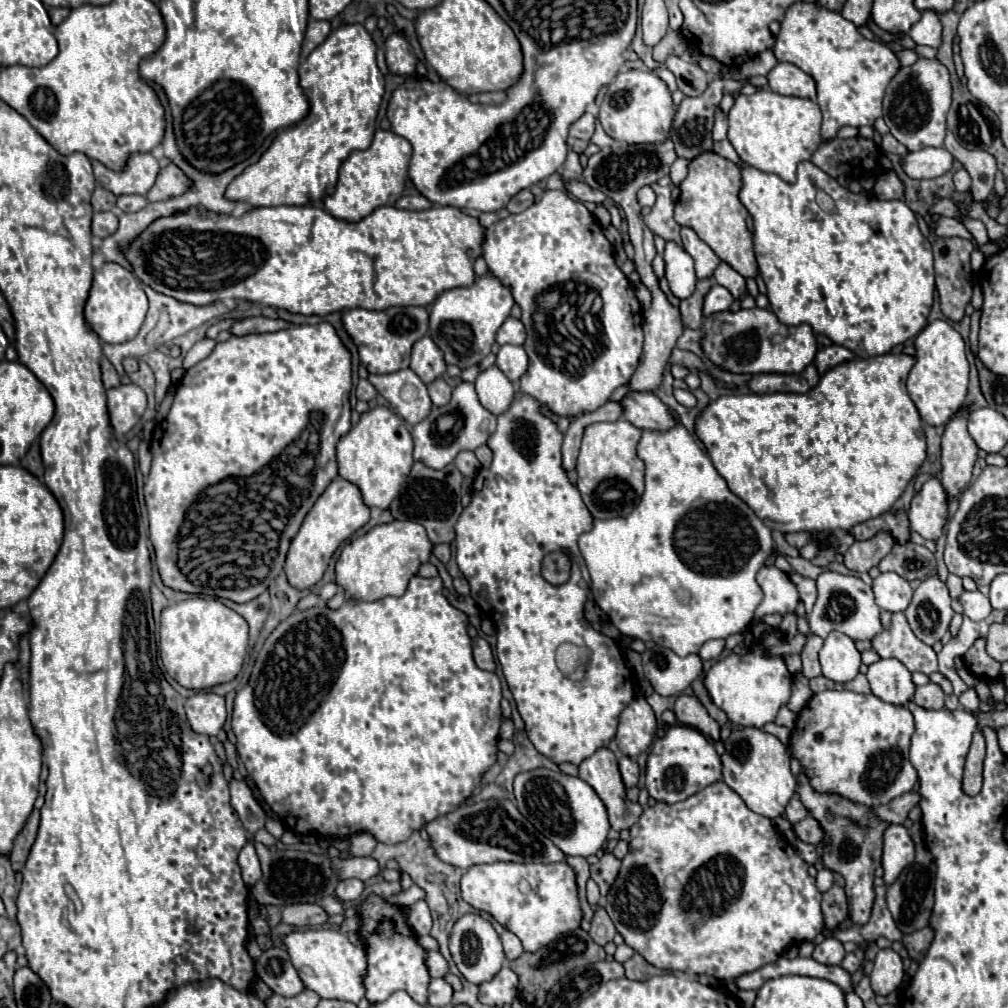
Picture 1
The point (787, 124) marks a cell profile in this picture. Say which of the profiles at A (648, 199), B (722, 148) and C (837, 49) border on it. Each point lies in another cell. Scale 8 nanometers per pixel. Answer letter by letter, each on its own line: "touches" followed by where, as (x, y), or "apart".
A: apart
B: touches (736, 152)
C: touches (822, 118)

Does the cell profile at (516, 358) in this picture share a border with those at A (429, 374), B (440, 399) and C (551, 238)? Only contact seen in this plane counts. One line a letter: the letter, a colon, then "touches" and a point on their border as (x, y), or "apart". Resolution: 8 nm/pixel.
A: apart
B: apart
C: touches (528, 363)

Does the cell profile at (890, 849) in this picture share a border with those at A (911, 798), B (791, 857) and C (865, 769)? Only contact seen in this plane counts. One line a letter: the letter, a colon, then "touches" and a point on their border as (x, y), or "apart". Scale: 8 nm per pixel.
A: touches (895, 824)
B: apart
C: apart

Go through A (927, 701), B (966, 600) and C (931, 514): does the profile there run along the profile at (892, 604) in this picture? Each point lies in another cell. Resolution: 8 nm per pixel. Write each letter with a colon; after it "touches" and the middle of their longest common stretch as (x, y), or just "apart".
A: apart
B: apart
C: apart

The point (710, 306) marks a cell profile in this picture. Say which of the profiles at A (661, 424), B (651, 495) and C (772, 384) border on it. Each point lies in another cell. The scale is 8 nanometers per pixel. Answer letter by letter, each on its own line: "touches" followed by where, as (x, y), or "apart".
A: apart
B: apart
C: apart

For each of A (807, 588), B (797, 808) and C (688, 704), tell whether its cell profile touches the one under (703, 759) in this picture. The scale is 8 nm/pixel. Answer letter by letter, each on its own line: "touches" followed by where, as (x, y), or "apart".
A: apart
B: apart
C: touches (696, 729)

